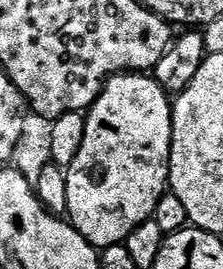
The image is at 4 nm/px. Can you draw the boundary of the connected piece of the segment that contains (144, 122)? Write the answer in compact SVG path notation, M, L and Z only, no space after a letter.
M120 73L114 75L103 86L103 92L97 97L97 101L86 112L87 124L85 125L85 141L81 141L81 150L77 152L77 157L73 157L70 167L66 168L67 184L69 185L69 205L67 206L66 218L72 227L90 241L92 247L102 249L112 247L118 243L126 244L127 238L141 224L154 216L157 209L157 201L165 194L169 187L171 178L171 108L172 100L169 93L163 88L158 78L152 77L147 73Z

